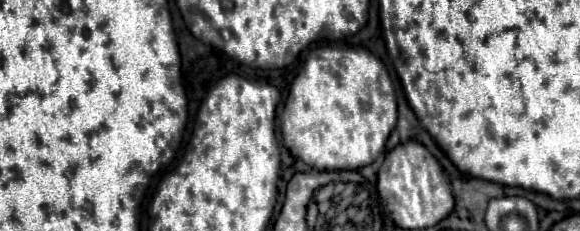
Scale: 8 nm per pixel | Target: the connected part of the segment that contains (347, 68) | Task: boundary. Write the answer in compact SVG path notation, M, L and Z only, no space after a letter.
M349 46L349 49L341 49L341 47L315 47L311 49L303 69L297 73L297 77L293 79L293 95L289 91L289 97L285 101L285 109L281 115L281 135L283 135L283 145L291 151L293 157L301 157L307 165L325 171L325 169L359 169L363 165L369 165L377 159L377 155L383 151L385 141L389 137L389 133L395 129L397 125L397 101L395 101L395 91L389 79L389 73L385 69L385 65L381 63L379 57L375 57L371 51L357 46Z

